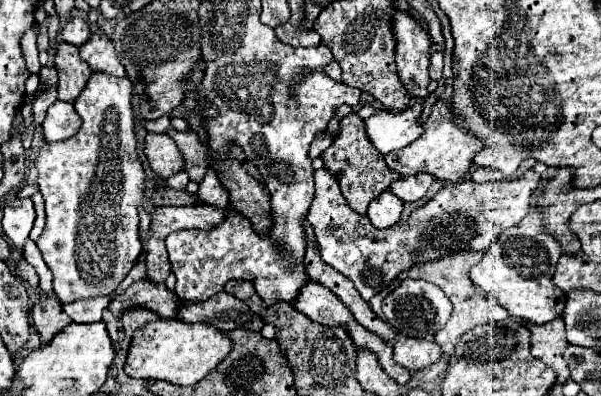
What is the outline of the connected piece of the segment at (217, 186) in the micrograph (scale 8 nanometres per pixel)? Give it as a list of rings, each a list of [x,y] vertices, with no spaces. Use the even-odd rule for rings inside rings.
[[[211,168],[207,171],[205,179],[201,181],[201,185],[199,185],[197,199],[199,199],[201,205],[209,205],[209,207],[215,207],[215,209],[221,209],[221,211],[225,211],[227,205],[229,205],[227,193],[225,193],[225,189],[215,175],[215,171]]]

